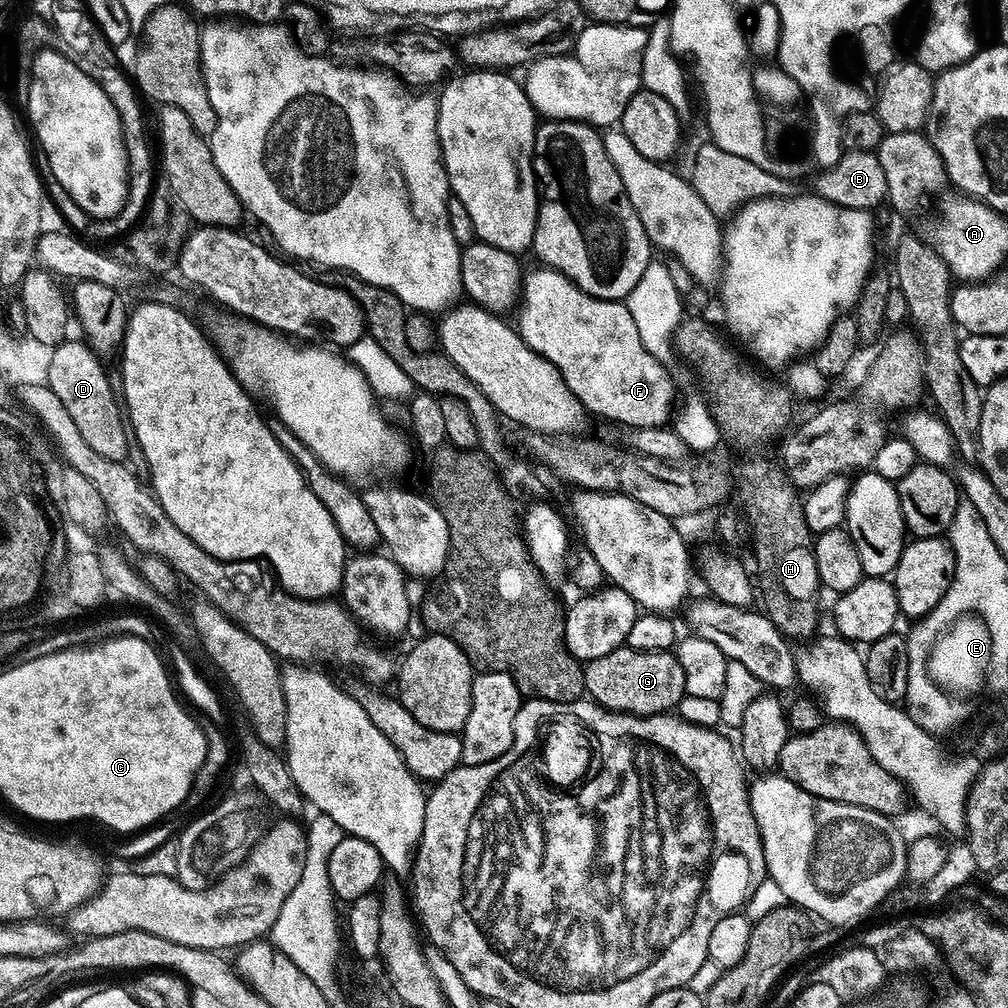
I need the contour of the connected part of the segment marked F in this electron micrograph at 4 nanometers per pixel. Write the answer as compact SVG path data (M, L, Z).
M536 266L529 276L527 273L523 277L519 312L518 331L521 338L557 368L585 413L605 416L616 424L625 424L631 430L663 428L673 419L672 399L676 396L676 388L664 369L665 365L654 354L650 354L646 346L642 346L642 338L638 338L638 326L634 326L634 318L630 318L627 303L594 298L577 288L560 272Z

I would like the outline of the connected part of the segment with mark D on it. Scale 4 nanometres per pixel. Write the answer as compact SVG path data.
M65 339L64 343L54 348L47 386L50 390L54 390L54 394L58 394L62 406L66 406L70 419L76 423L82 433L83 440L98 454L110 458L110 462L123 464L128 459L128 441L122 430L122 421L118 407L114 403L114 394L111 393L109 373L104 373L100 366L101 359L87 343L72 339Z

